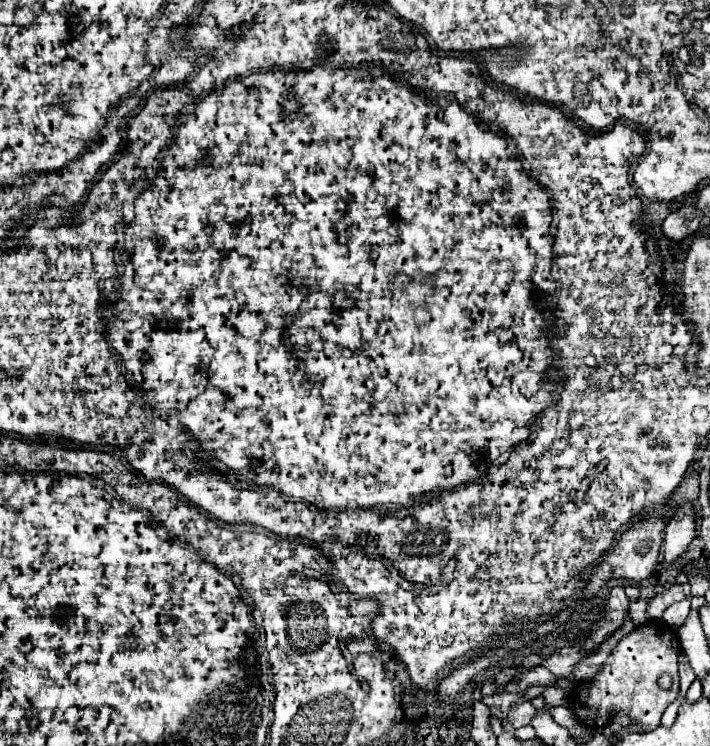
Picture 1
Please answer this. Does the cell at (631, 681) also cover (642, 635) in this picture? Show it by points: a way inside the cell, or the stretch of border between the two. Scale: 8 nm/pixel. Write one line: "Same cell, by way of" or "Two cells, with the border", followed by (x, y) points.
Same cell, by way of (637, 668)

